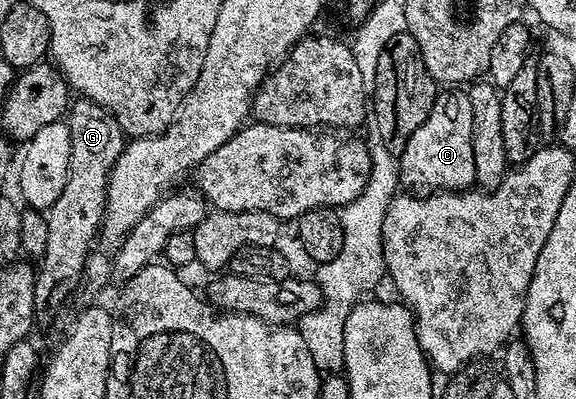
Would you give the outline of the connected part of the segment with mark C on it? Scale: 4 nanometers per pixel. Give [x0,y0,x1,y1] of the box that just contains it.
[398,90,476,190]

